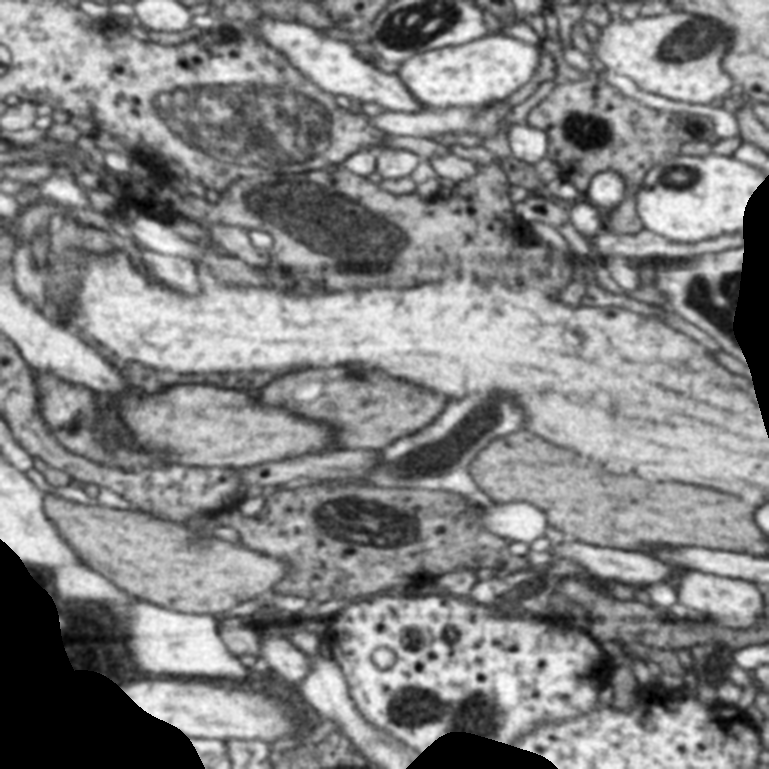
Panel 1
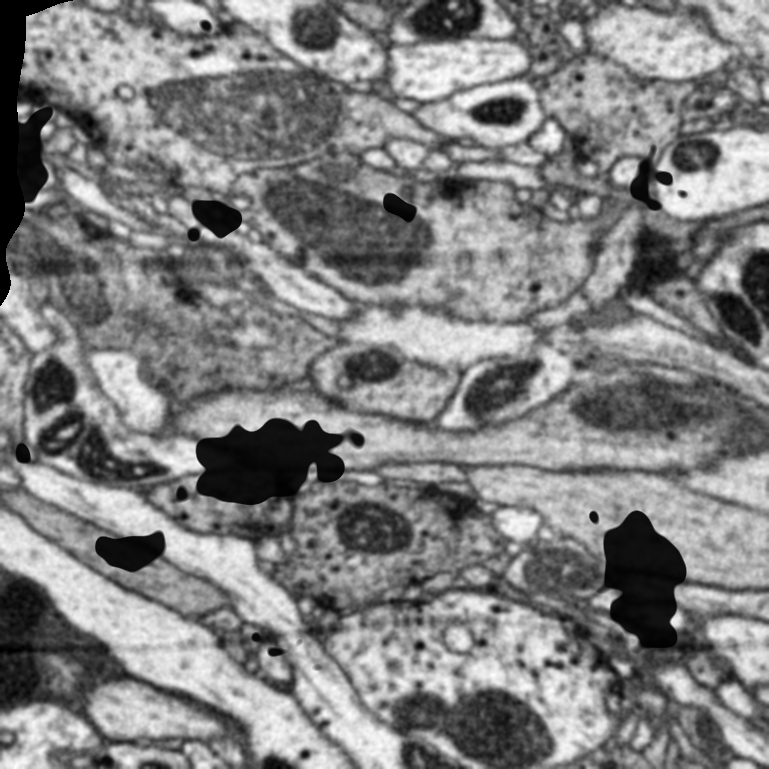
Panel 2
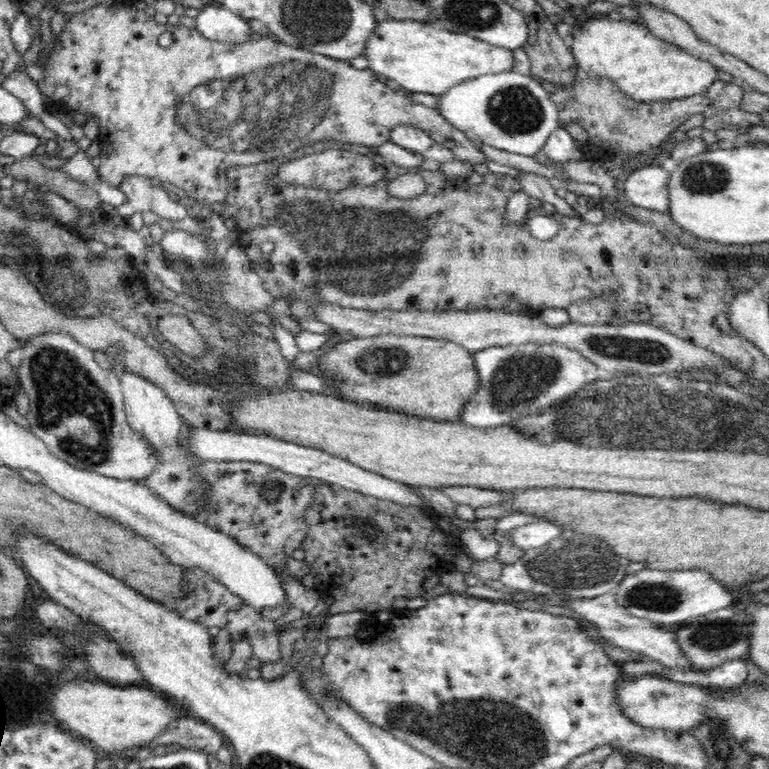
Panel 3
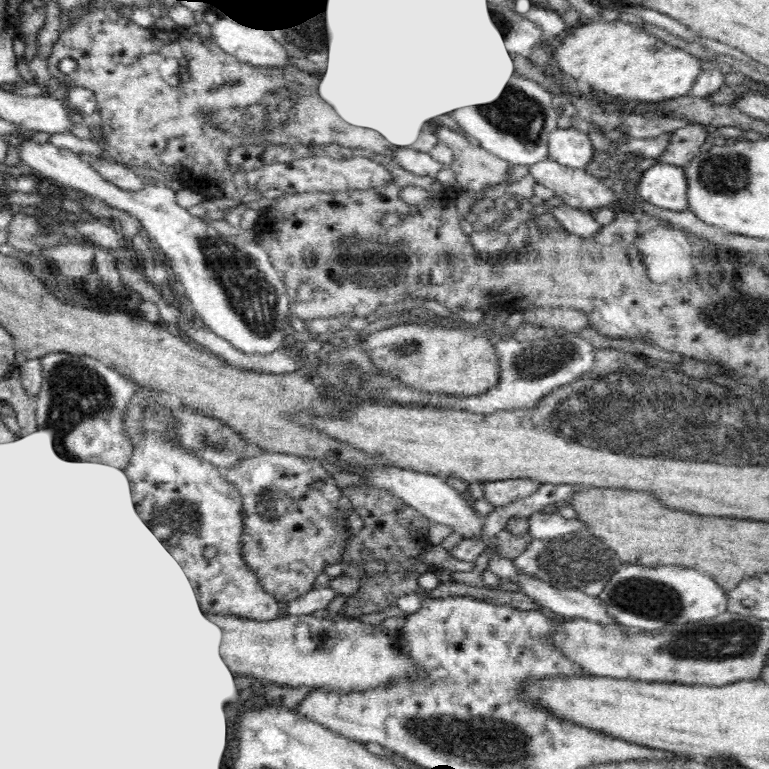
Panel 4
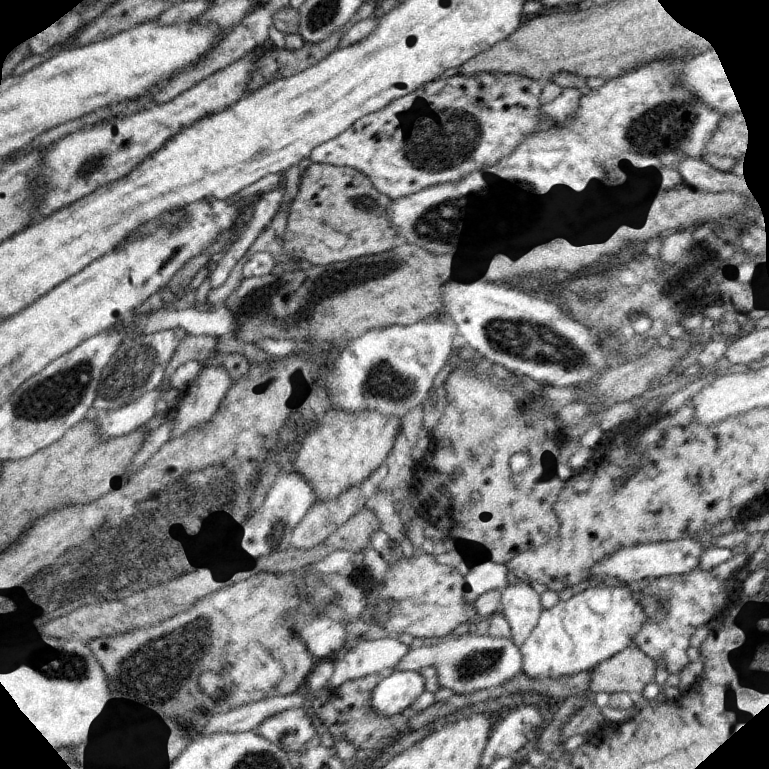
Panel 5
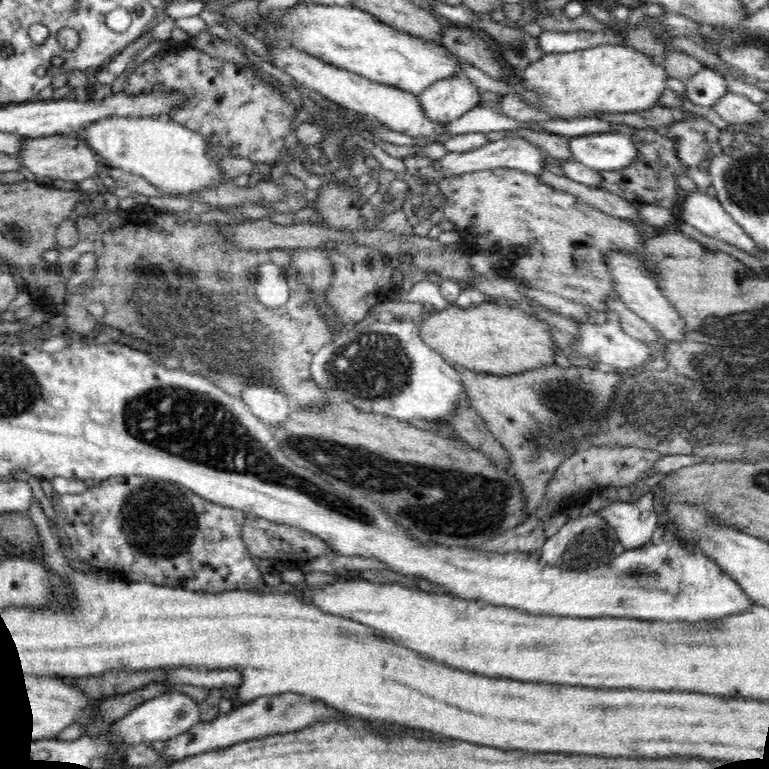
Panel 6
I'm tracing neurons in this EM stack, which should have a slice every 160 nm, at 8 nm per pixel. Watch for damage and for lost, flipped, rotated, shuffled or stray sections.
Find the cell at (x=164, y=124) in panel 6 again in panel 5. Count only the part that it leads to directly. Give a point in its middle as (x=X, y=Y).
(x=731, y=395)

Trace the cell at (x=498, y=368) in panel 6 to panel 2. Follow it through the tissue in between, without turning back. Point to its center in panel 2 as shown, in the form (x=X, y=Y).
(x=381, y=382)

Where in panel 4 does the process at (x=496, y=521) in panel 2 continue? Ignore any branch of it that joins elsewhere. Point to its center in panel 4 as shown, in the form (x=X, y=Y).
(x=541, y=526)

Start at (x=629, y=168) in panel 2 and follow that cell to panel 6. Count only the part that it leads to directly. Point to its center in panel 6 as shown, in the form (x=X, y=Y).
(x=703, y=212)

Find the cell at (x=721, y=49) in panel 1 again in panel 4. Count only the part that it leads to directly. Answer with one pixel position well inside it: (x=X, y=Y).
(x=617, y=58)

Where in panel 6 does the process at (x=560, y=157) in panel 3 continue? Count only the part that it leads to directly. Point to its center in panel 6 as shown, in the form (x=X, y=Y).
(x=601, y=152)

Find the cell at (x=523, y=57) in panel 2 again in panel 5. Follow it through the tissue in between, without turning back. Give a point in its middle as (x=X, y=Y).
(x=595, y=625)

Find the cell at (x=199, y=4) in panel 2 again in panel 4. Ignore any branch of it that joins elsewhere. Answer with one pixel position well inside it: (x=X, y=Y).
(x=252, y=45)

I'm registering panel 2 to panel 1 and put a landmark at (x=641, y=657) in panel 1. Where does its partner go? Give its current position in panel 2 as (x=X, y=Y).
(x=637, y=679)

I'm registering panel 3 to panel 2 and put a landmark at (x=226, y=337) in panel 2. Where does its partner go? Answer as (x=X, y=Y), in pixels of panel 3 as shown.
(x=207, y=334)

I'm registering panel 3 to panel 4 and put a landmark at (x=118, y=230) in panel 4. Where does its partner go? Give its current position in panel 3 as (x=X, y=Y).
(x=116, y=230)

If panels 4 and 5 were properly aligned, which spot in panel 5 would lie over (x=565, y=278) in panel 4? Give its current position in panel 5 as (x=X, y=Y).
(x=323, y=583)

